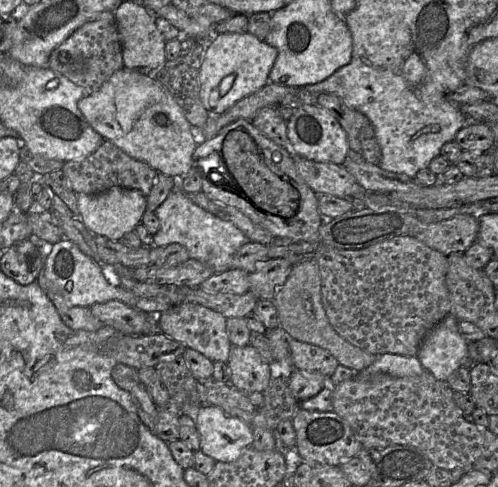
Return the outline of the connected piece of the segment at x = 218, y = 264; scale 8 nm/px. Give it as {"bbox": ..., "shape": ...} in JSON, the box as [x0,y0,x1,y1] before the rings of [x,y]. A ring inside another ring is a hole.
{"bbox":[153,176,249,273],"shape":[[[175,176],[176,186],[165,201],[155,211],[160,221],[160,229],[153,236],[153,245],[165,247],[179,244],[187,249],[191,259],[209,266],[214,273],[231,269],[234,254],[249,242],[244,233],[232,222],[223,220],[196,205],[182,190],[182,177]]]}

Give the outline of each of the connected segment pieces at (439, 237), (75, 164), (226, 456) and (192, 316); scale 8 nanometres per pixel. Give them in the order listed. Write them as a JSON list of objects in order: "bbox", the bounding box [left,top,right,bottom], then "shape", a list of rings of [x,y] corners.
[{"bbox":[408,214,478,256],"shape":[[[463,214],[436,223],[420,222],[408,235],[445,256],[464,253],[477,240],[478,218]]]},{"bbox":[62,140,158,196],"shape":[[[103,140],[94,152],[83,159],[64,162],[62,171],[70,183],[70,189],[76,194],[97,194],[120,187],[137,189],[148,196],[158,175],[147,163],[130,157],[109,140]]]},{"bbox":[195,406,253,462],"shape":[[[202,406],[195,414],[201,451],[216,462],[236,461],[253,443],[252,426],[242,419],[230,416],[220,407]]]},{"bbox":[158,302,232,362],"shape":[[[183,302],[158,316],[161,332],[180,342],[187,349],[195,350],[212,362],[227,362],[232,344],[227,333],[227,318],[221,313],[196,303]]]}]

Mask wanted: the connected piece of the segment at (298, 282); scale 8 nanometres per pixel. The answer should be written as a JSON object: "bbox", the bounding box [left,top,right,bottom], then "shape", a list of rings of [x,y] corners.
{"bbox":[272,259,378,372],"shape":[[[314,259],[295,265],[272,301],[278,312],[280,326],[289,336],[329,351],[340,365],[361,372],[377,359],[378,355],[366,352],[342,338],[331,325],[322,303],[320,270]]]}

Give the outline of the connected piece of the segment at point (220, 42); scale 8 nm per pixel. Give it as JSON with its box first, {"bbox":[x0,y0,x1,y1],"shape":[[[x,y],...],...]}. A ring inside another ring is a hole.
{"bbox":[199,32,277,114],"shape":[[[214,32],[214,40],[205,47],[199,72],[199,94],[204,108],[210,114],[220,114],[237,101],[258,92],[269,83],[269,73],[277,54],[275,47],[249,32],[222,34]],[[228,75],[234,76],[234,82],[231,89],[222,94],[220,83]]]}

